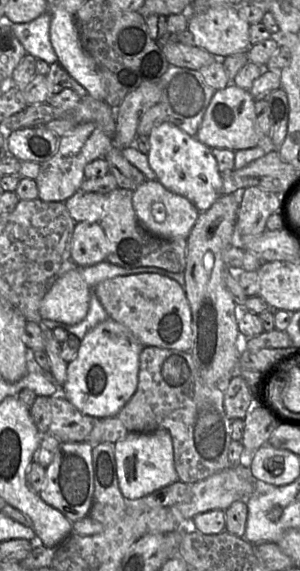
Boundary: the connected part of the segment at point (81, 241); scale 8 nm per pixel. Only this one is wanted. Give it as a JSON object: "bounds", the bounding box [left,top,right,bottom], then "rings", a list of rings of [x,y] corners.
{"bounds":[71,223,110,266],"rings":[[[99,223],[75,224],[71,244],[71,260],[81,266],[92,266],[106,261],[110,244]]]}

